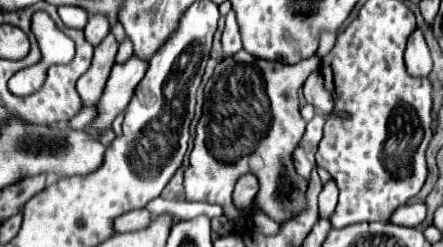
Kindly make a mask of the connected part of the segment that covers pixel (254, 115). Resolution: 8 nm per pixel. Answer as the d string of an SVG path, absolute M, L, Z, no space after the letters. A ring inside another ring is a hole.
M242 49L216 65L214 75L204 87L202 117L196 125L190 167L184 171L184 195L188 201L222 205L232 221L238 215L232 205L234 183L240 175L254 173L260 181L260 191L250 207L262 207L278 223L288 219L288 211L304 207L306 179L300 179L292 165L292 151L306 127L298 107L298 89L318 69L320 61L318 55L312 55L296 65L288 65L258 59ZM264 93L270 103L264 103Z

